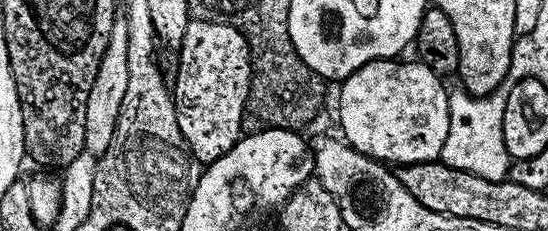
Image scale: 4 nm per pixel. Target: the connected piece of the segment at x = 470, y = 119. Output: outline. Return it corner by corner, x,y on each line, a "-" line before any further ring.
503,84
493,93
480,96
469,94
463,88
456,89
449,90
447,140
443,140
440,161
446,162
451,168
483,176
483,180
506,181
505,166
497,162
497,150
499,154
501,117
507,104
509,86

